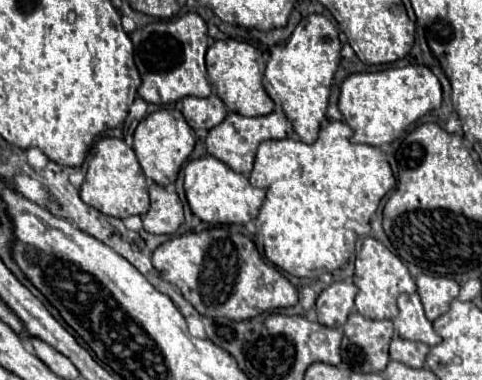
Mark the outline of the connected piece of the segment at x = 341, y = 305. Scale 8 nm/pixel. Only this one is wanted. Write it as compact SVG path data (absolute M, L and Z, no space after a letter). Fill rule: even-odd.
M334 282L316 300L318 322L340 330L346 324L348 314L354 310L354 298L358 288L350 282Z

